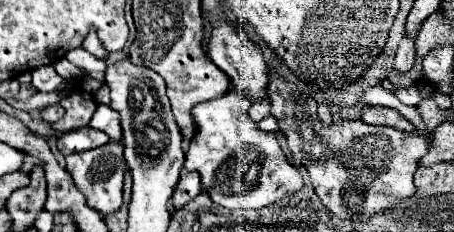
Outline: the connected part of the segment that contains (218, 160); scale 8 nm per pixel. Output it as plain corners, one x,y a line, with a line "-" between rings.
230,90
226,96
216,100
216,104
220,110
218,120
214,120
214,100
194,106
192,114
194,114
194,120
196,120
196,126
200,128
200,132
196,138
192,138
194,142
190,142
184,168
188,172
198,172
202,186
206,188
210,198
214,198
214,204
228,208
228,210
246,210
246,206
266,206
266,204
292,204
292,198
288,198
288,196
298,190
294,190
294,186
288,188
288,178
282,176
282,160
286,164
286,158
282,154
282,148
280,148
276,136
256,128
256,124
248,118
250,102
246,102
246,98
242,98
242,94
238,94
236,90

